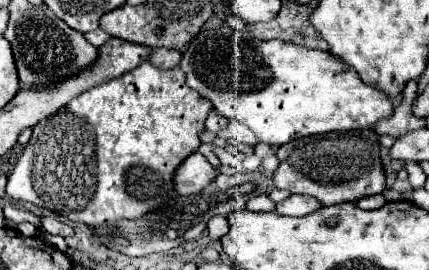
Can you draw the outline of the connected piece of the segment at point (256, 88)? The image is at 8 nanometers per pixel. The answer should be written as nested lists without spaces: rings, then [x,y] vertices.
[[[230,26],[198,32],[198,36],[194,36],[194,40],[184,48],[180,68],[186,72],[188,86],[208,98],[220,116],[240,120],[260,142],[270,146],[282,146],[294,138],[332,130],[374,130],[378,120],[394,114],[390,96],[376,90],[372,84],[362,82],[354,68],[346,68],[346,64],[336,56],[330,56],[330,52],[302,48],[282,40],[256,40],[246,32],[232,30]]]

